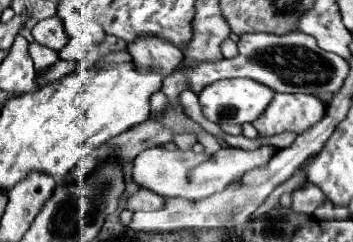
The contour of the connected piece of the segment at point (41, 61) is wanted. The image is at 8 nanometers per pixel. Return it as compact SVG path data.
M30 43L28 45L28 53L30 53L32 61L34 61L34 69L36 71L42 71L42 69L46 69L46 67L50 67L50 65L54 65L58 61L58 53L48 49L48 47L44 47L44 45Z

